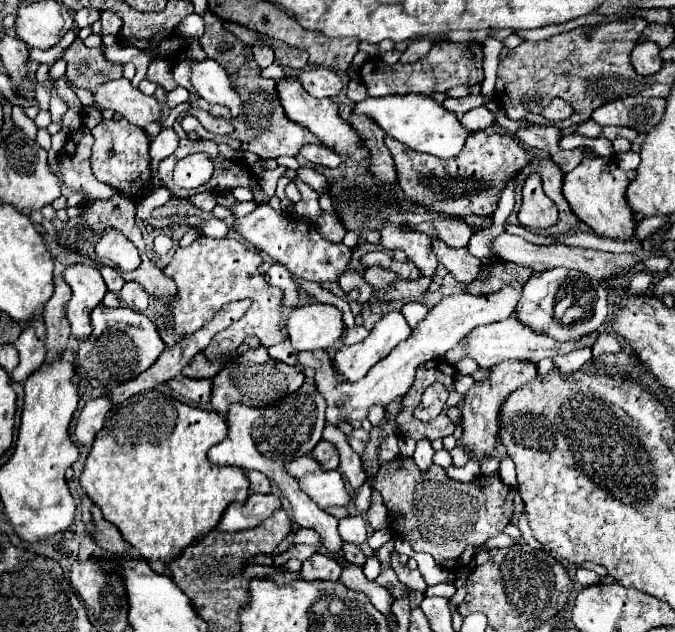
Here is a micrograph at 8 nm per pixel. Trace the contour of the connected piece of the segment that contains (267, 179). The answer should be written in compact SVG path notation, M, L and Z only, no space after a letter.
M278 166L274 170L263 171L259 177L258 182L261 189L267 194L269 197L275 195L277 182L280 177L285 175L287 168L284 166Z

